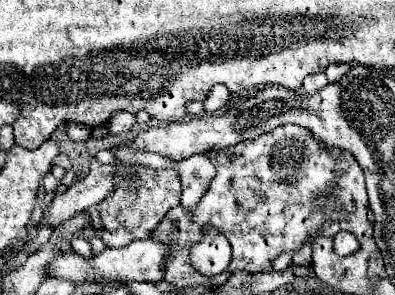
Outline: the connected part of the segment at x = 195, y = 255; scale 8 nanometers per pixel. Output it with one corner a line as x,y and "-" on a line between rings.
205,228
205,238
191,248
191,262
195,270
205,276
215,276
229,266
229,260
231,248
227,238
215,228

